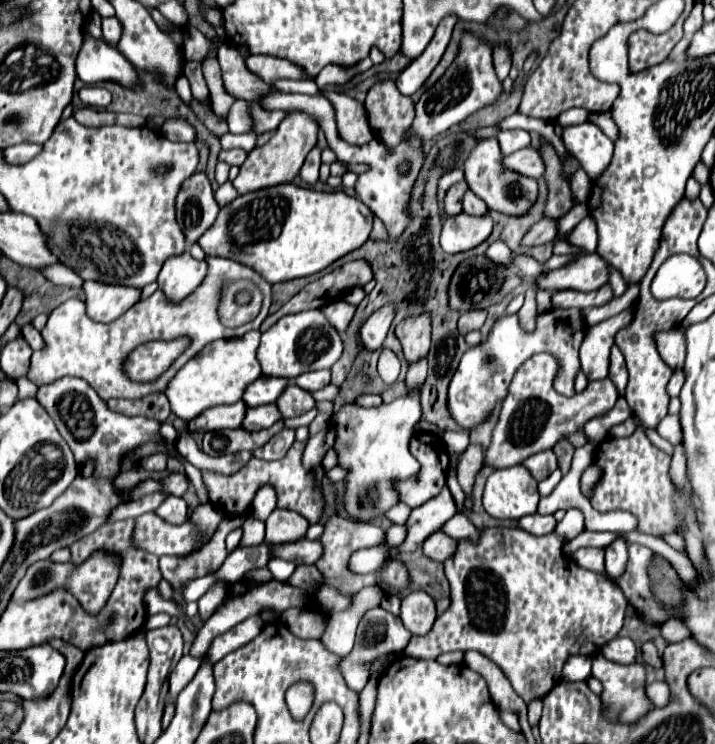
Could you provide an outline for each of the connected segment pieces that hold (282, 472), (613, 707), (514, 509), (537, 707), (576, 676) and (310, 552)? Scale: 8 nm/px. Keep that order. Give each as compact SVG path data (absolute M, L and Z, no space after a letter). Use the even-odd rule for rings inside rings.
M294 442L288 454L282 460L276 462L264 462L258 458L252 458L240 472L230 476L222 475L212 470L201 471L203 482L208 492L209 501L216 506L222 506L224 514L230 518L240 518L246 516L256 492L262 486L272 486L276 490L278 498L278 508L282 510L294 510L308 518L310 524L320 522L322 512L324 512L324 494L322 486L316 486L316 476L312 470L306 470L302 466L302 454L304 454L306 442Z
M596 654L592 658L592 676L598 678L602 682L602 686L604 686L602 700L608 706L606 716L612 722L624 722L624 724L636 722L640 716L644 716L644 712L648 712L648 708L652 708L650 700L644 694L644 682L646 682L644 666L640 666L636 662L628 664L628 666L622 666L622 664L614 664L614 662L606 660L602 654Z
M522 464L496 470L484 488L484 508L498 520L518 520L534 514L538 500L538 482Z
M532 700L528 704L528 722L532 728L540 722L540 716L542 716L542 700Z
M572 656L568 658L568 662L564 664L564 678L562 680L570 680L570 682L578 682L578 680L588 680L590 678L590 658L586 656Z
M298 540L292 544L272 546L274 558L286 558L296 564L314 564L322 556L322 544L318 540Z

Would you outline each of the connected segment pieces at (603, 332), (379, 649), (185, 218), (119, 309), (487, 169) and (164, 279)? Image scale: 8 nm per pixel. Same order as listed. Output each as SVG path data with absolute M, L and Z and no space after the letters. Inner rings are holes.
M629 308L588 328L580 348L582 372L586 376L578 372L576 392L582 392L588 386L588 380L592 382L592 380L602 380L608 376L608 358L610 358L610 346L614 344L614 334L632 322L632 314L634 314L634 308Z
M376 606L376 608L370 608L362 618L360 618L360 624L358 624L358 632L356 632L356 646L352 650L352 654L348 654L340 668L344 672L344 678L346 678L346 684L352 692L362 692L362 688L366 686L368 682L368 666L380 658L380 656L386 656L386 654L392 654L392 652L402 652L410 640L410 632L404 628L402 620L394 614L390 614L388 610L384 610L382 606Z
M194 172L184 180L176 196L176 222L188 244L194 244L216 220L218 204L204 172Z
M90 280L82 284L82 290L86 294L88 316L96 322L112 322L120 318L142 296L140 288L112 286L112 284L90 282Z
M496 138L480 140L472 148L472 152L468 154L468 158L464 162L466 182L468 182L470 190L488 204L490 210L496 210L496 212L502 212L502 214L508 214L508 216L524 214L536 202L536 194L538 194L536 180L528 180L526 176L504 170L500 160L502 160L502 154L500 154L498 140Z
M190 252L172 256L164 262L160 274L158 274L158 284L160 290L172 300L182 300L190 292L198 288L198 284L206 276L206 264L204 260L196 260L190 256Z

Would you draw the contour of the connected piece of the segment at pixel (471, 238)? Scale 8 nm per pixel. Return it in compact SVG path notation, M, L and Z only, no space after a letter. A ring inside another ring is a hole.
M458 214L444 220L440 244L446 254L458 254L476 248L478 244L488 240L490 234L492 234L490 216Z

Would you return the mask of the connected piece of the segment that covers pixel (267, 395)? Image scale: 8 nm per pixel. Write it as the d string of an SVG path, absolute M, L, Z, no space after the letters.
M260 376L252 384L246 386L242 402L246 406L272 404L282 394L286 384L288 384L288 380L280 380L280 378L272 378L272 376Z

